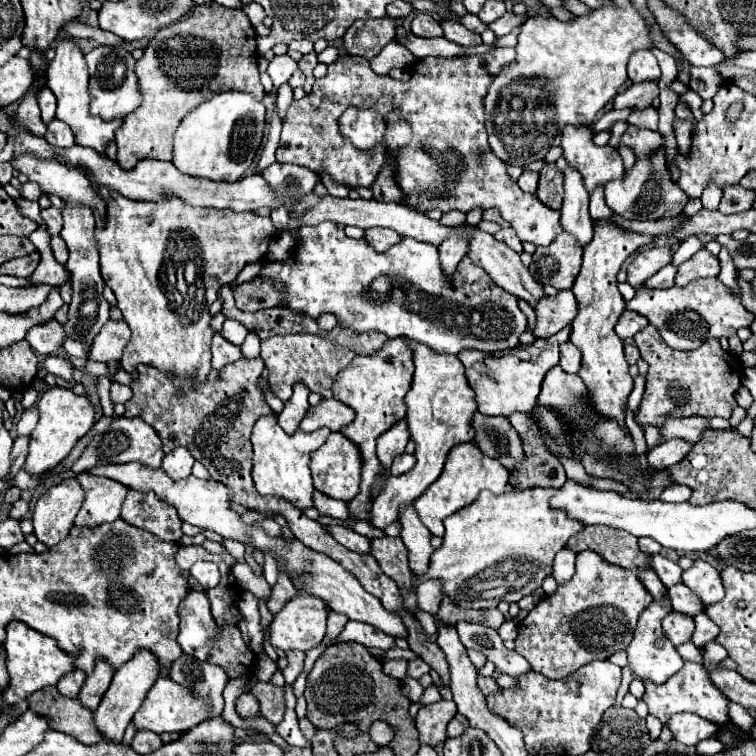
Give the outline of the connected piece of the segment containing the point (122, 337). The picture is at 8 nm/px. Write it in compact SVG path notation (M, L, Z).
M113 319L107 321L89 349L89 359L103 363L109 363L113 359L119 361L129 337L131 333L125 321L113 321Z

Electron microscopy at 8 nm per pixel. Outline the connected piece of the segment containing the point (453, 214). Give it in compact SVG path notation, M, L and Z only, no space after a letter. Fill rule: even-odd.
M449 211L449 213L443 213L441 223L443 223L443 225L449 225L449 227L463 225L463 223L465 223L465 215L463 215L461 211Z

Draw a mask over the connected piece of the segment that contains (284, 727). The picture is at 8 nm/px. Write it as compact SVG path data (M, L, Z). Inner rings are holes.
M285 685L285 701L287 701L287 709L285 709L285 719L277 725L277 733L289 743L289 745L297 745L297 747L309 747L307 739L303 737L299 723L297 723L297 713L295 713L295 695L293 695L293 685Z

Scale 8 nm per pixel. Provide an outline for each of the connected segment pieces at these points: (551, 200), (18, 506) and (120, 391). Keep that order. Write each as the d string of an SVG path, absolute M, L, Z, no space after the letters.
M545 163L541 169L537 197L551 209L561 209L563 203L563 171L555 163Z
M19 499L19 501L15 501L13 503L13 507L11 507L11 511L9 511L9 517L13 517L13 519L23 519L25 517L25 513L29 511L29 501L25 501L25 499Z
M119 383L111 385L111 401L113 403L125 403L125 401L129 401L129 397L131 397L131 389L127 385L119 385Z

